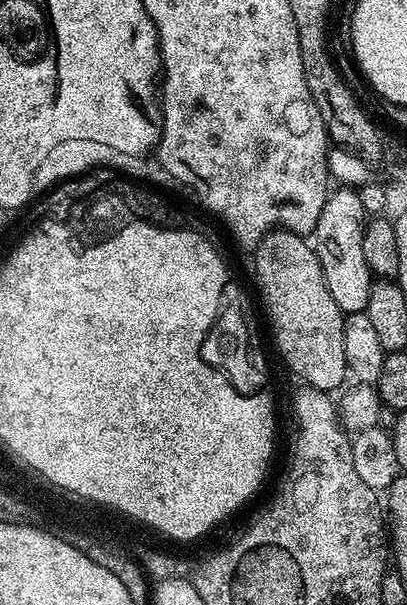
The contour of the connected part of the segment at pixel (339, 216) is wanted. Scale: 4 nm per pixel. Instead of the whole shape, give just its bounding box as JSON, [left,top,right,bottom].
[314,190,374,315]

